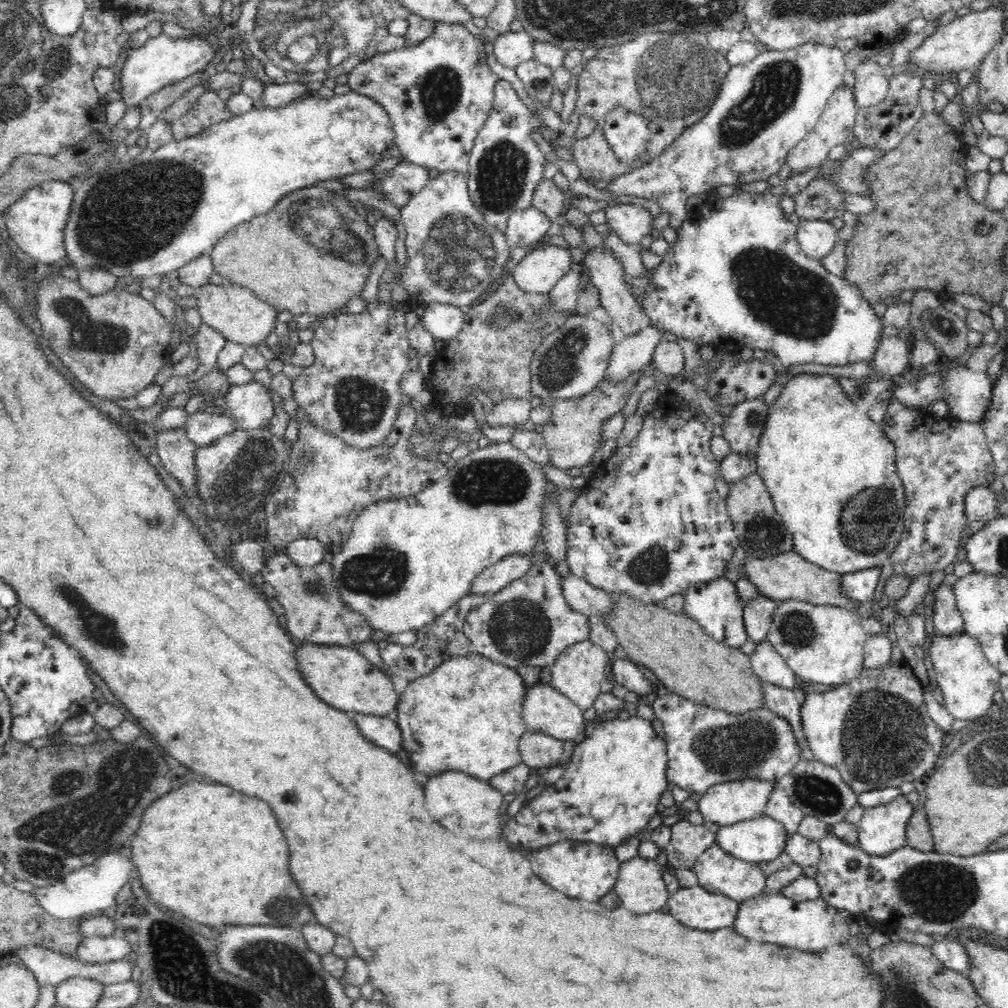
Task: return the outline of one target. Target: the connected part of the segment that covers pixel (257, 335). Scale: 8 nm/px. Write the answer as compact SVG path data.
M224 281L221 284L206 284L199 289L197 309L202 322L212 326L228 341L243 344L245 347L258 346L276 330L278 310L264 302L253 290Z

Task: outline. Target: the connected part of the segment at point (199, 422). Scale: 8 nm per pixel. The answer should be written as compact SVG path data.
M197 411L187 415L184 427L188 438L197 448L202 448L212 446L212 442L216 442L222 436L234 434L238 430L236 422L236 419L226 414Z

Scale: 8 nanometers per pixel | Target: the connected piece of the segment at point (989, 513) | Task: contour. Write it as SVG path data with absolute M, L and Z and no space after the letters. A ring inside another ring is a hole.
M976 487L974 490L970 490L968 496L966 496L966 519L968 522L992 522L999 516L998 508L1000 508L1000 502L998 502L998 495L994 491L990 491L989 487Z

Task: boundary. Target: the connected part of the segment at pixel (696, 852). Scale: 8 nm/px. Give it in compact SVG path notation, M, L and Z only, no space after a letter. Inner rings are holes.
M682 818L671 826L671 840L664 850L667 862L674 868L692 869L697 858L715 842L715 833L704 824L693 824Z

